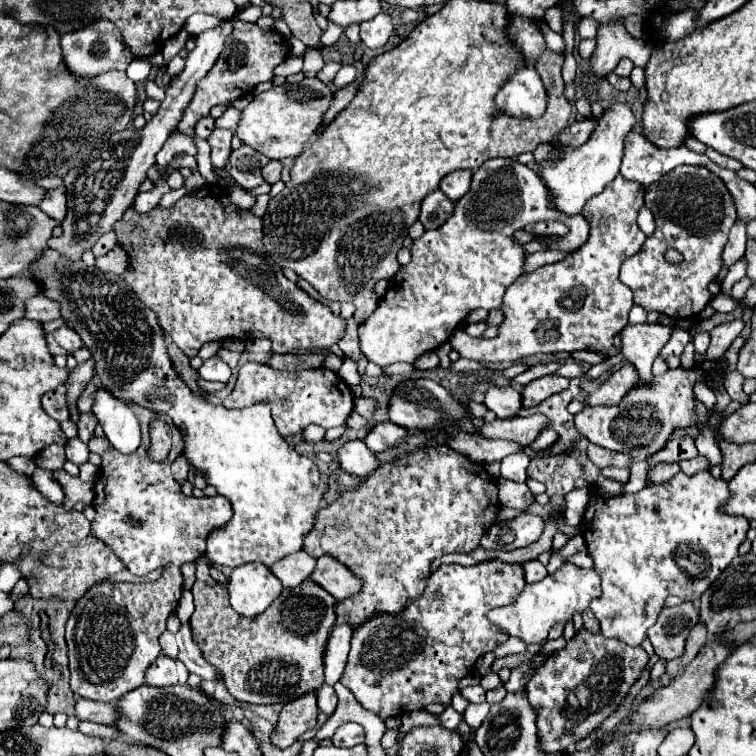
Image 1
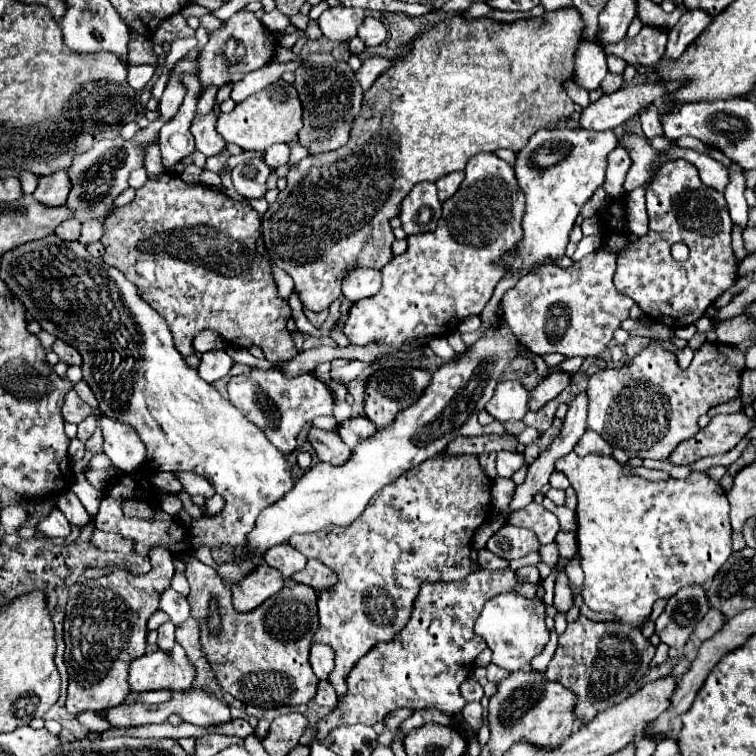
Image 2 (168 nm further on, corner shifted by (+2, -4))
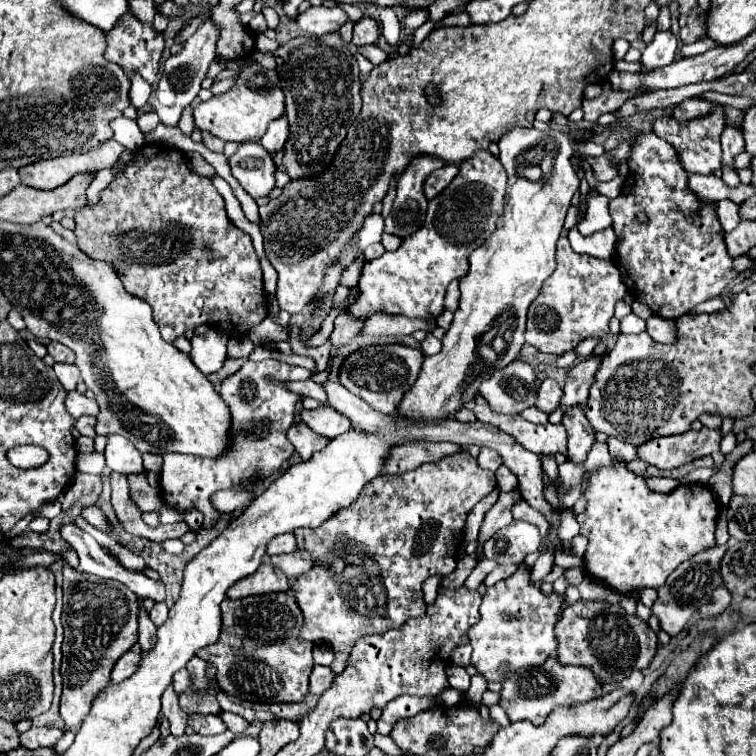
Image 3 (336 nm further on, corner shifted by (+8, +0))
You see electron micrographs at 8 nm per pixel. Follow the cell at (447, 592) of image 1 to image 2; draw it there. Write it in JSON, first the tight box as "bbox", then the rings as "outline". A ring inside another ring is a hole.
{"bbox":[316,569,536,741],"outline":[[[478,569],[462,581],[436,581],[424,583],[420,589],[414,615],[390,641],[380,641],[368,655],[364,655],[356,667],[348,673],[348,695],[342,705],[338,705],[324,723],[318,723],[316,741],[322,741],[338,725],[374,725],[382,721],[388,713],[410,707],[410,709],[438,709],[446,715],[456,715],[466,705],[460,695],[460,685],[470,677],[474,659],[486,649],[484,639],[474,633],[474,623],[488,599],[502,593],[518,593],[524,597],[536,595],[536,585],[520,583],[516,571],[512,569]]]}

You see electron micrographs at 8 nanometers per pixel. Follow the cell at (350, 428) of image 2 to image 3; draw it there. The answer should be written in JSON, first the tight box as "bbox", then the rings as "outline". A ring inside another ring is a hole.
{"bbox":[300,405,350,439],"outline":[[[320,405],[318,409],[312,409],[312,411],[302,409],[300,421],[310,425],[312,431],[316,431],[328,439],[334,439],[340,433],[350,429],[350,421],[344,415],[340,415],[338,411],[332,411],[328,405]]]}

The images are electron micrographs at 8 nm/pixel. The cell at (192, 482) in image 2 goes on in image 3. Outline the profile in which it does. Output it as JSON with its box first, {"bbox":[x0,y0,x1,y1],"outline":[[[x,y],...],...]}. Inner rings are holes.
{"bbox":[160,359,312,527],"outline":[[[266,359],[266,361],[246,361],[242,369],[222,381],[220,397],[230,407],[230,451],[224,459],[202,459],[196,455],[180,455],[180,453],[164,453],[164,463],[160,469],[160,491],[164,505],[176,509],[180,513],[198,509],[204,515],[202,527],[212,527],[220,513],[210,503],[210,497],[222,489],[234,489],[238,485],[254,483],[256,479],[266,479],[276,475],[284,461],[294,453],[292,443],[286,437],[288,427],[294,421],[294,405],[302,399],[302,395],[290,393],[282,381],[304,381],[310,379],[312,373],[308,369],[288,365],[282,361]],[[266,377],[274,377],[276,383],[268,383]]]}

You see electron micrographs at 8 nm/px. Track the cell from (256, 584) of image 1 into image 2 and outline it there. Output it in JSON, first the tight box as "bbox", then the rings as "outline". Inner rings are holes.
{"bbox":[232,563,284,613],"outline":[[[260,563],[254,571],[244,575],[238,583],[232,585],[232,605],[240,613],[254,611],[268,597],[278,593],[284,587],[280,571],[272,569],[266,563]]]}

